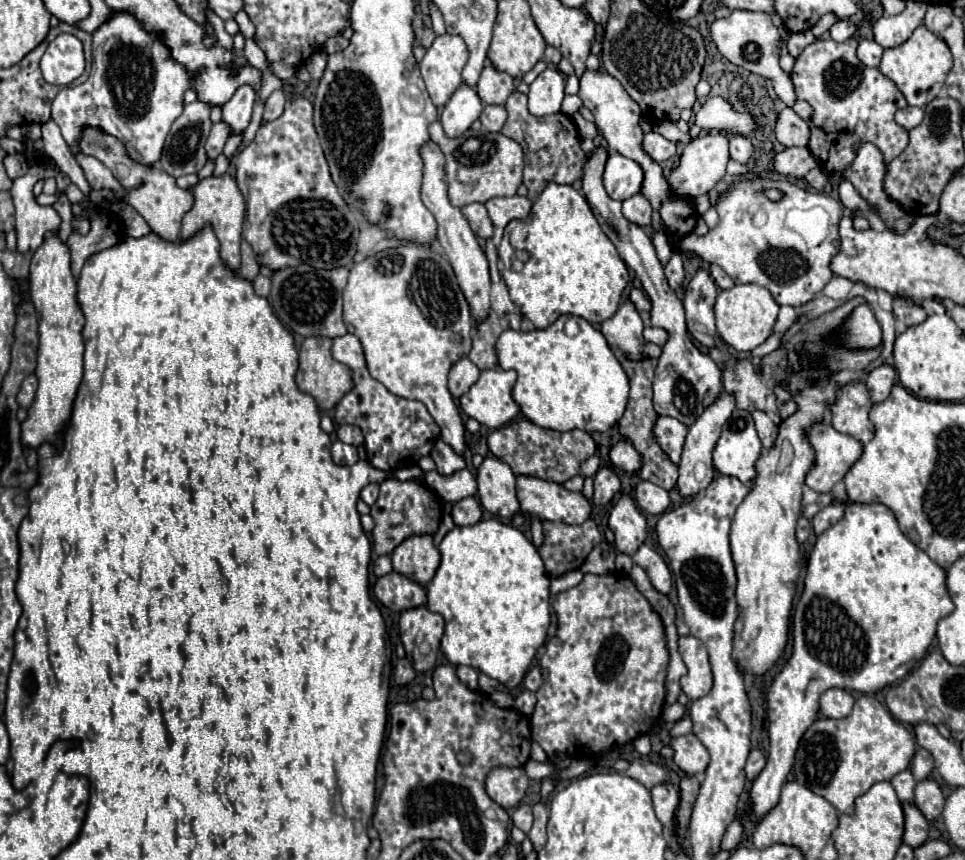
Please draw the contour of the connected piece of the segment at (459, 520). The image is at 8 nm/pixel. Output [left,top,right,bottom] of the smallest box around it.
[452,497,482,525]

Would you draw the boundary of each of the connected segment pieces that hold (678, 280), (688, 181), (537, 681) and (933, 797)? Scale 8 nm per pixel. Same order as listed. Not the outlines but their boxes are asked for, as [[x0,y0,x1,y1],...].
[[664,251,684,291],[668,131,728,197],[524,666,543,692],[914,779,944,821]]

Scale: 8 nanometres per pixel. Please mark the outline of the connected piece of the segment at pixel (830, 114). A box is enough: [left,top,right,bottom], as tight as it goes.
[790,37,908,175]

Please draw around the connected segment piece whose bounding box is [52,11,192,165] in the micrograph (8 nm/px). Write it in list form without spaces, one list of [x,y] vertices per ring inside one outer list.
[[[112,11],[112,15],[92,33],[92,71],[82,85],[64,87],[58,91],[52,101],[52,119],[60,125],[62,135],[72,151],[76,151],[82,127],[96,125],[106,133],[116,135],[124,141],[128,155],[140,163],[154,165],[164,147],[164,139],[170,131],[170,125],[184,109],[184,93],[190,89],[192,75],[184,65],[170,57],[170,49],[160,41],[158,33],[144,29],[142,21],[128,11]]]

